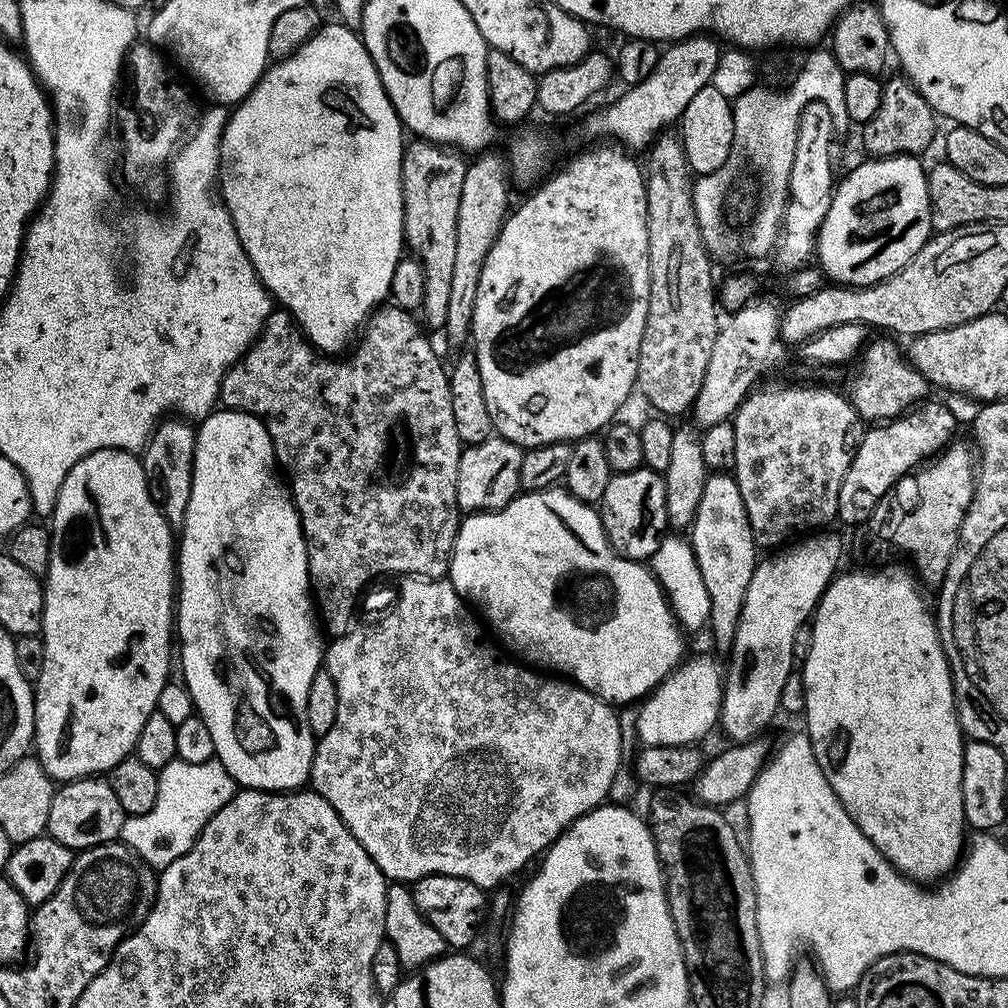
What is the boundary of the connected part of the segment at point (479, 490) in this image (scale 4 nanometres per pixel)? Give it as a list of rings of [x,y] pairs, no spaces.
[[[495,434],[486,442],[467,445],[458,462],[458,506],[461,513],[498,512],[507,506],[521,491],[524,453],[525,449]]]

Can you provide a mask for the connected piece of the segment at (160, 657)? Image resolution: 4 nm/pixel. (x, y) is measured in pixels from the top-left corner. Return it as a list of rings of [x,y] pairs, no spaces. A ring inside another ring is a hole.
[[[107,448],[106,450],[94,450],[94,454],[86,454],[86,458],[79,460],[68,471],[66,482],[62,482],[62,490],[58,490],[58,502],[50,517],[53,541],[63,541],[65,539],[64,531],[75,520],[84,520],[85,526],[90,530],[88,545],[85,546],[84,553],[80,557],[78,557],[79,555],[75,558],[64,556],[55,546],[50,550],[48,575],[42,580],[44,589],[42,635],[46,650],[46,662],[42,662],[42,674],[34,681],[34,699],[36,701],[34,755],[42,762],[46,774],[56,782],[80,780],[84,776],[99,777],[101,774],[111,772],[114,766],[118,766],[118,762],[133,755],[142,725],[146,723],[146,718],[150,718],[150,714],[156,711],[158,694],[162,694],[162,686],[170,683],[168,667],[174,664],[174,609],[178,595],[178,544],[174,539],[173,525],[168,523],[157,497],[155,500],[151,490],[148,489],[148,480],[150,484],[149,473],[137,453],[124,452],[120,448]],[[94,514],[100,515],[98,523],[94,522]]]

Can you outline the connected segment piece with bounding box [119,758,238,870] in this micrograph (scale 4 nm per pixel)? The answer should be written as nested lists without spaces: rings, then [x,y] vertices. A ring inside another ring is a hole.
[[[215,758],[206,762],[171,760],[166,767],[159,769],[158,802],[154,802],[154,810],[150,810],[150,814],[127,817],[119,839],[129,848],[134,849],[144,859],[147,867],[163,870],[166,866],[170,866],[170,862],[182,858],[182,854],[186,854],[196,845],[196,840],[206,826],[206,822],[210,822],[210,818],[214,818],[214,814],[218,814],[218,810],[222,810],[222,806],[226,806],[226,802],[230,802],[230,798],[235,796],[237,791],[238,785],[235,778],[226,770],[226,766],[222,766],[220,760]]]

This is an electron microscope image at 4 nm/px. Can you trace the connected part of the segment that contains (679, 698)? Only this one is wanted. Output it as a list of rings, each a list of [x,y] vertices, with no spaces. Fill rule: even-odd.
[[[687,659],[680,663],[639,705],[640,713],[636,716],[639,743],[644,746],[696,744],[712,727],[715,729],[720,719],[722,689],[722,672],[718,668],[714,664],[691,664]]]

